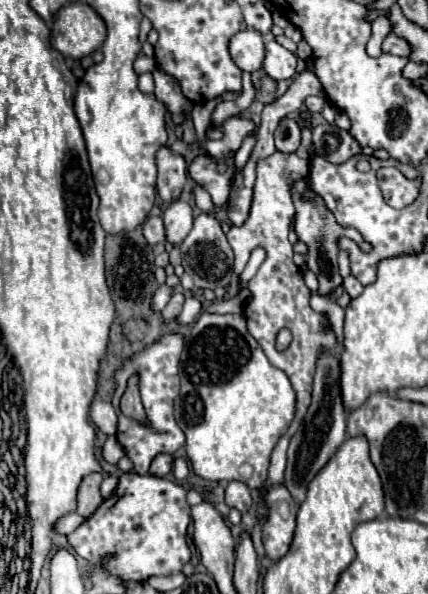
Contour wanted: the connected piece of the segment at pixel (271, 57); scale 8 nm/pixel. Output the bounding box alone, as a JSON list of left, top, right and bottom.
[262,40,296,82]

